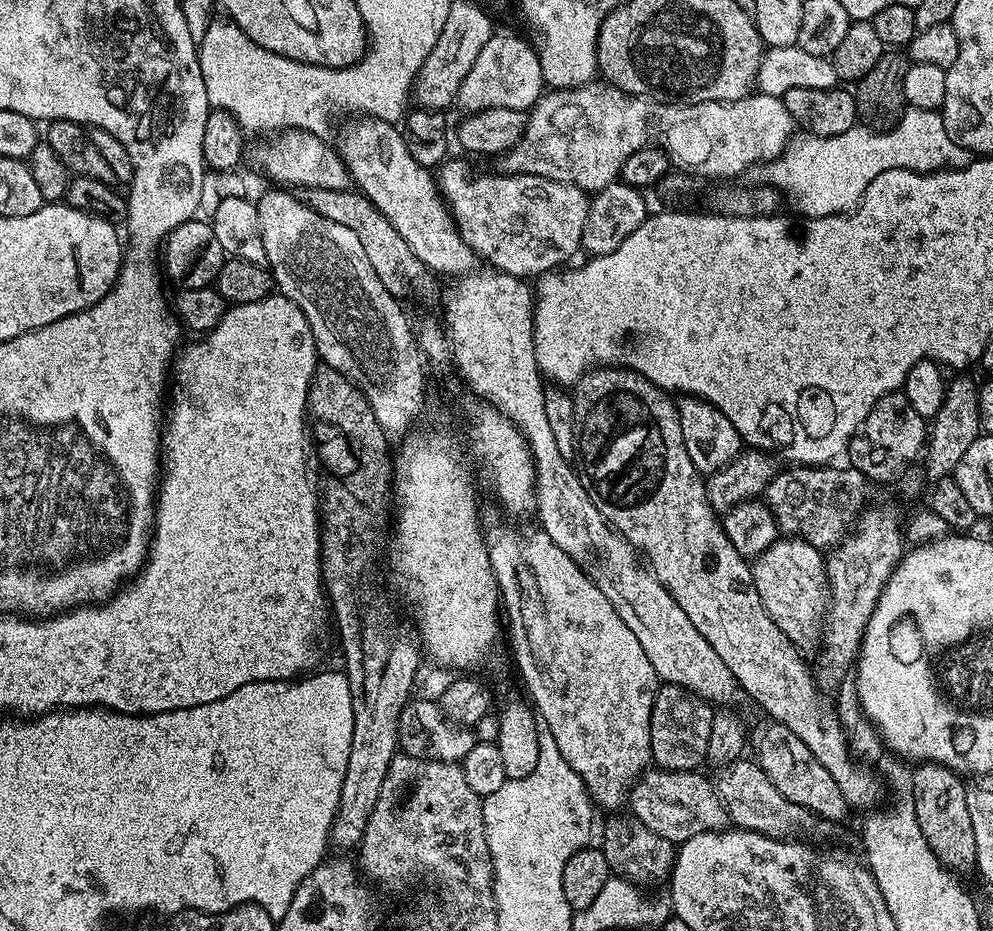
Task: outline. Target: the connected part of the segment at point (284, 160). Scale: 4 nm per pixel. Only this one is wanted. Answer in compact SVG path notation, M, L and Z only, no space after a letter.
M285 130L272 140L260 152L260 168L272 180L277 180L277 185L291 186L293 189L301 188L321 188L322 190L349 190L353 187L352 175L348 173L348 168L344 165L339 151L332 149L326 144L325 139L314 135L313 132L298 132L295 130Z

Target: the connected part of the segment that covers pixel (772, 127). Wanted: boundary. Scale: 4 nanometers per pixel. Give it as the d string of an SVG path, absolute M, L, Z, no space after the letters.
M593 82L585 84L583 88L560 88L548 90L543 93L540 99L530 109L526 116L524 133L517 142L515 148L499 157L498 168L504 174L534 174L542 178L550 178L554 182L563 184L576 184L584 192L595 194L603 190L606 186L617 183L622 166L630 154L634 154L643 148L660 148L668 155L671 167L687 174L693 178L699 176L713 176L716 180L724 180L727 176L740 176L747 168L755 169L757 166L769 161L778 159L783 152L788 149L789 144L794 139L794 121L790 110L786 110L783 99L778 96L766 96L763 94L749 94L741 100L719 100L718 102L702 102L701 104L678 104L675 102L665 102L662 100L650 100L647 96L632 96L624 92L621 88L616 88L607 82Z

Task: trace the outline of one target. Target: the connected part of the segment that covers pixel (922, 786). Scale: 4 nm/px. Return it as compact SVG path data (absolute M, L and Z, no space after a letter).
M920 762L911 769L914 814L922 826L922 838L934 850L938 862L953 874L972 872L976 867L974 825L970 822L970 806L966 806L966 784L961 773L941 764Z

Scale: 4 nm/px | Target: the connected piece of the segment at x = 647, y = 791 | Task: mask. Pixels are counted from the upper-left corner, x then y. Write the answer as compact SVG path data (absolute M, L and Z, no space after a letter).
M653 767L645 771L644 775L636 781L630 793L630 812L637 816L642 823L650 826L654 834L666 838L671 844L681 845L690 838L703 832L719 832L727 829L730 824L728 811L724 808L724 801L720 799L713 781L703 776L703 771L667 772L664 768Z

